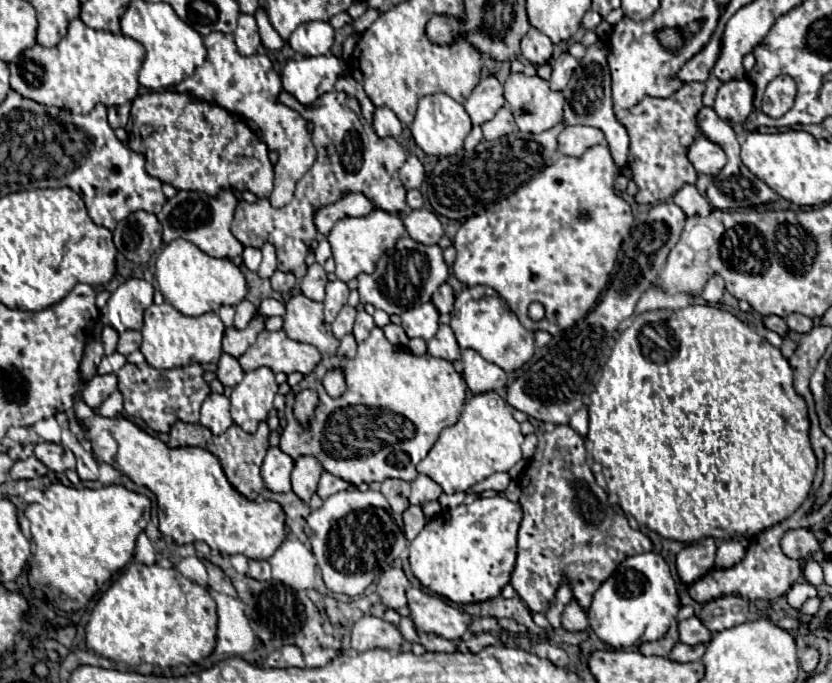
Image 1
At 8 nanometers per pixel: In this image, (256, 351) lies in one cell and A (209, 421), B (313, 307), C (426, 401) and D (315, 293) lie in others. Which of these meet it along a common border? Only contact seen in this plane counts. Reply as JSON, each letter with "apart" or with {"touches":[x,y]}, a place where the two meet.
{"A":"apart","B":{"touches":[302,341]},"C":{"touches":[315,367]},"D":"apart"}

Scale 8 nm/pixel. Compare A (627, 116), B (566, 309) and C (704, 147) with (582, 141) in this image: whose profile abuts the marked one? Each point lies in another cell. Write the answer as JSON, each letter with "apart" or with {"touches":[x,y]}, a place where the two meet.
{"A":"apart","B":{"touches":[583,153]},"C":"apart"}

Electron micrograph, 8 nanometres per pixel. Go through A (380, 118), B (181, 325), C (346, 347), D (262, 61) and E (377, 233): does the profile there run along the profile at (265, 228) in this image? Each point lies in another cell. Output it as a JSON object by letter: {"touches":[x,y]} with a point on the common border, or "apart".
{"A":{"touches":[379,135]},"B":"apart","C":"apart","D":{"touches":[299,179]},"E":{"touches":[387,211]}}

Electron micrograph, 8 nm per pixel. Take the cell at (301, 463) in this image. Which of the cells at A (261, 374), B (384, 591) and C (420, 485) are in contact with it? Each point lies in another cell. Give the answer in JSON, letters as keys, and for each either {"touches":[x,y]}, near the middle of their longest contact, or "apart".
{"A":"apart","B":"apart","C":"apart"}

